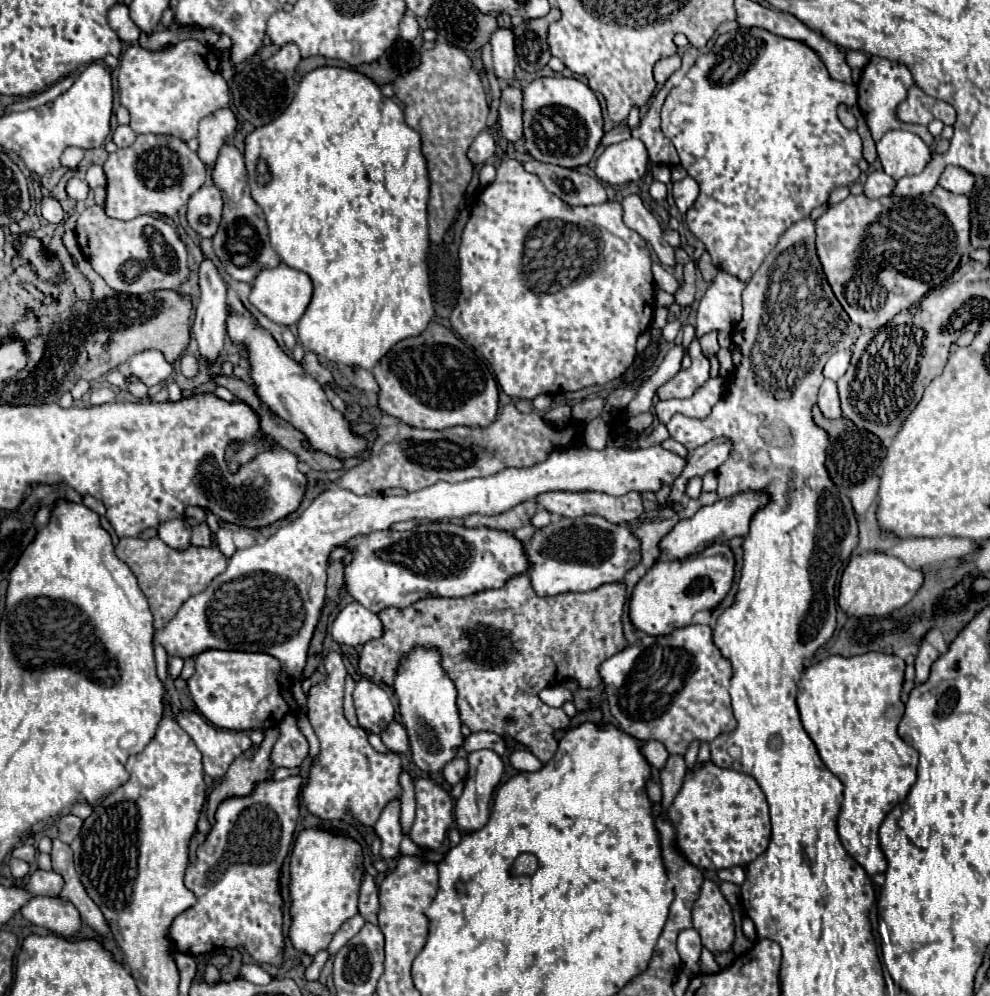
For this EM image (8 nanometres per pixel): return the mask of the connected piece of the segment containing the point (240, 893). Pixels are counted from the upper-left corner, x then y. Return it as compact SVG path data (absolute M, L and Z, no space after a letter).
M298 775L286 777L282 781L262 781L260 785L256 785L256 789L248 795L248 797L232 797L226 799L218 811L216 811L216 823L212 827L212 831L208 833L206 841L198 847L196 851L196 859L186 867L186 877L184 877L184 885L196 895L196 905L192 905L188 911L180 913L172 925L168 927L166 939L172 943L172 949L178 953L186 953L186 955L204 955L204 953L212 953L220 947L246 947L246 951L252 955L254 961L258 963L272 963L272 965L280 965L282 963L282 947L284 947L284 937L282 937L282 897L280 897L280 865L284 861L284 857L290 851L292 845L292 837L294 837L294 829L296 829L296 821L300 815L298 809L298 793L302 789L302 779Z

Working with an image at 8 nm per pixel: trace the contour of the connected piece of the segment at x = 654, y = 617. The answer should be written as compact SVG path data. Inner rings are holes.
M710 545L684 561L658 559L652 569L636 583L630 597L630 623L634 631L648 635L668 635L678 627L690 625L698 611L714 609L730 591L734 581L734 555L728 545Z

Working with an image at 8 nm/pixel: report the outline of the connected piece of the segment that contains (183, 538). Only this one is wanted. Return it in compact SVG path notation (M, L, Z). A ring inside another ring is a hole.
M170 519L158 525L158 537L174 549L186 549L190 545L190 533L186 519Z

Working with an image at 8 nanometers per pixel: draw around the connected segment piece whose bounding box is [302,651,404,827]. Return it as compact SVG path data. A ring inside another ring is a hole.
M330 651L324 659L324 669L326 679L314 685L308 695L308 721L320 741L320 755L310 769L308 783L302 789L302 801L308 813L324 821L342 821L346 813L352 813L352 817L364 827L372 827L378 821L382 809L402 795L398 781L400 773L404 771L402 759L394 751L380 753L372 749L364 729L352 727L344 717L342 695L346 667L342 655Z

